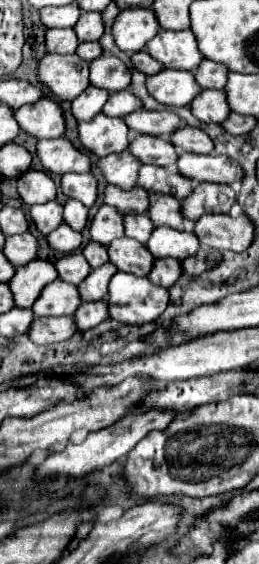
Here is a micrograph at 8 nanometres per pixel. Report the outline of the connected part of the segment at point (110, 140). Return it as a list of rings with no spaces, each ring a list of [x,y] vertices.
[[[104,113],[96,115],[88,123],[80,123],[80,141],[82,145],[96,153],[98,157],[120,153],[124,151],[128,143],[128,125],[120,117],[108,117]]]

